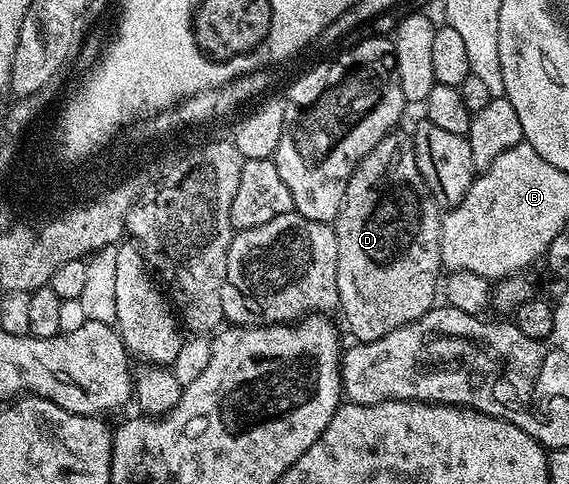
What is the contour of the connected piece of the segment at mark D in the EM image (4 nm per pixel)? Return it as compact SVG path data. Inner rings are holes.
M403 129L386 135L349 177L339 216L333 224L337 237L337 293L338 310L343 311L347 327L360 343L372 343L393 329L401 329L436 306L435 290L441 287L439 271L441 257L441 229L443 215L430 189L425 185L417 167L415 140Z

